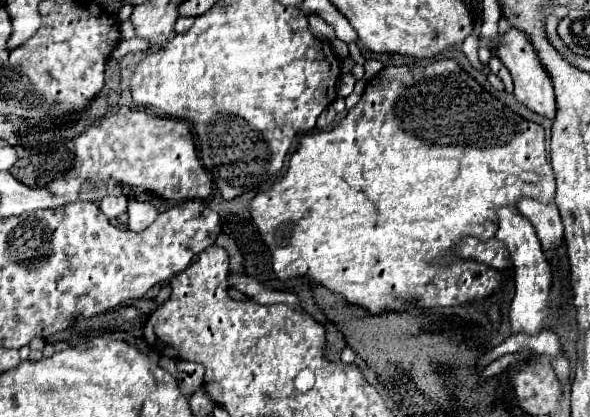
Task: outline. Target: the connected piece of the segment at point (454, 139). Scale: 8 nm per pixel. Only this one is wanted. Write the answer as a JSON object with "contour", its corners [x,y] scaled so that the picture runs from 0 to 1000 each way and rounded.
{"contour":[[[742,141],[732,151],[705,151],[695,161],[651,161],[631,194],[624,194],[614,237],[590,266],[590,276],[563,309],[542,319],[512,324],[502,367],[492,376],[485,420],[468,434],[454,458],[437,463],[420,506],[427,516],[427,535],[434,540],[444,578],[451,583],[461,612],[461,645],[475,674],[492,674],[502,664],[522,664],[532,679],[542,679],[563,703],[573,703],[603,736],[620,741],[631,755],[647,746],[698,746],[698,741],[732,741],[732,736],[759,736],[759,731],[786,731],[786,727],[814,727],[827,717],[851,679],[851,659],[837,645],[824,645],[807,626],[783,626],[769,607],[763,607],[786,568],[810,568],[827,578],[841,559],[841,506],[847,496],[875,496],[878,472],[895,468],[919,487],[939,477],[939,420],[936,400],[925,381],[922,357],[922,305],[902,295],[858,252],[851,252],[841,233],[820,218],[769,141]]]}

